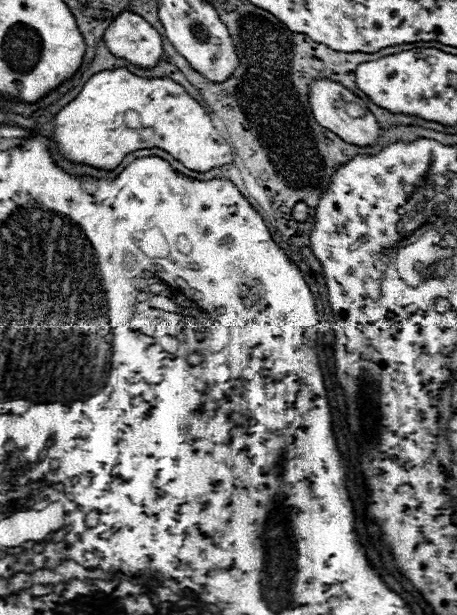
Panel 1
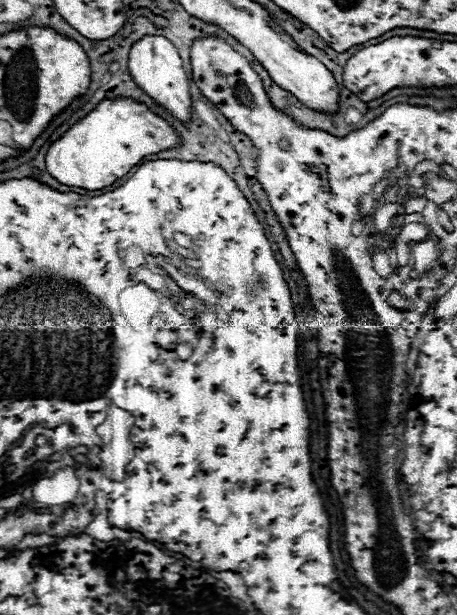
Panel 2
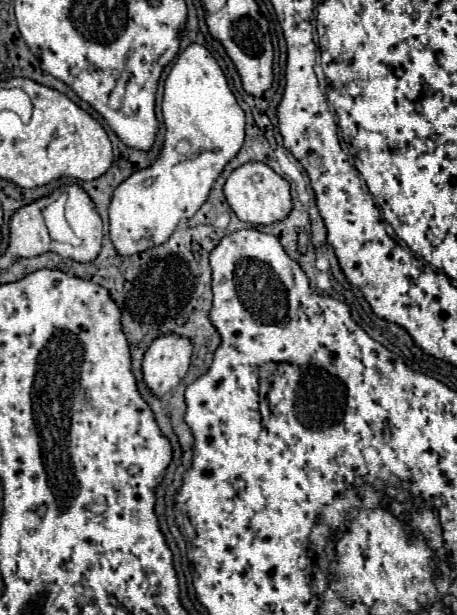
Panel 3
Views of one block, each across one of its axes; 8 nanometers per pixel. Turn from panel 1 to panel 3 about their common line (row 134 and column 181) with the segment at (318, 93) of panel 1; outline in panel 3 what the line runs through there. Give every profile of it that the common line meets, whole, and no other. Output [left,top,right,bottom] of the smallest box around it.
[142,334,192,400]

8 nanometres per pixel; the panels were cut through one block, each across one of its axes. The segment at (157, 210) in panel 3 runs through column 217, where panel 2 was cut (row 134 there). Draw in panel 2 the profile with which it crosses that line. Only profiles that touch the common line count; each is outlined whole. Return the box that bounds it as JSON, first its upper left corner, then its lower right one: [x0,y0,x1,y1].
[46,98,178,190]

